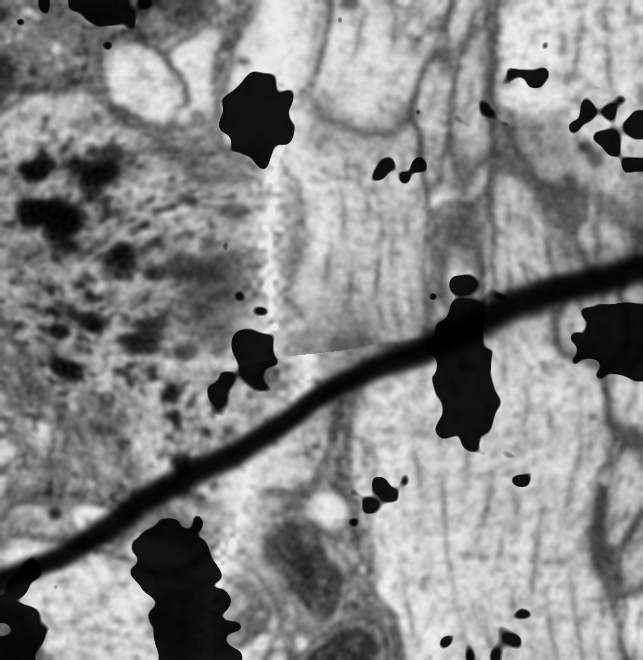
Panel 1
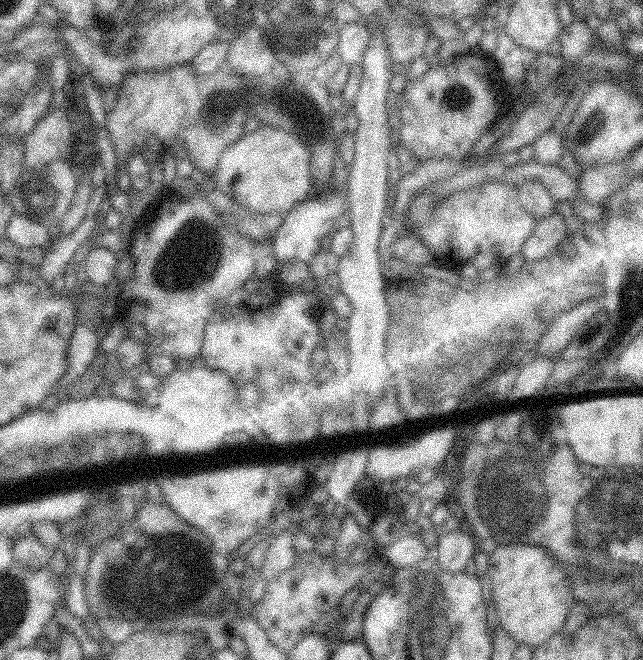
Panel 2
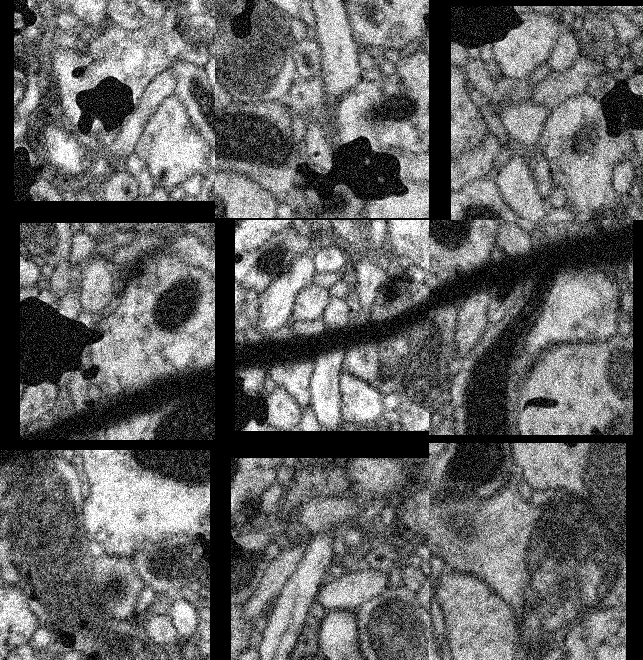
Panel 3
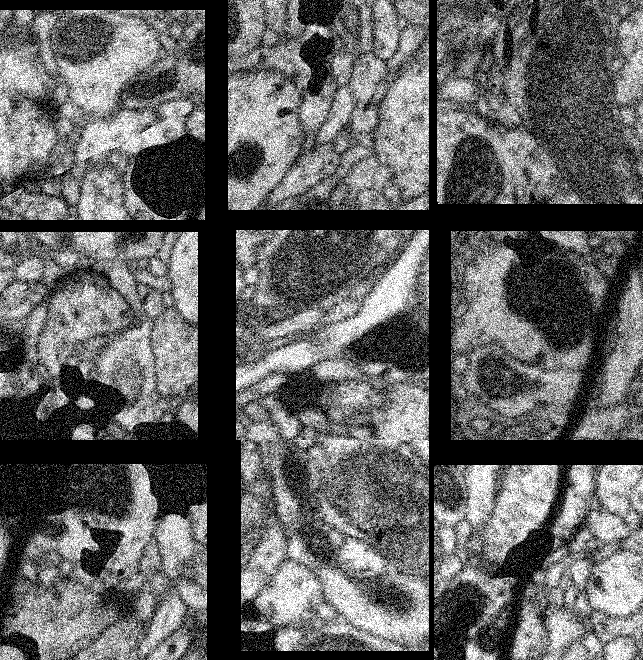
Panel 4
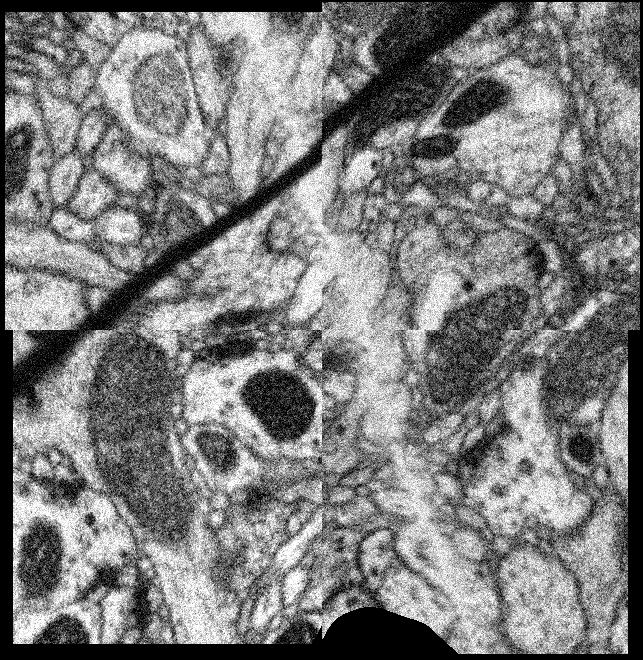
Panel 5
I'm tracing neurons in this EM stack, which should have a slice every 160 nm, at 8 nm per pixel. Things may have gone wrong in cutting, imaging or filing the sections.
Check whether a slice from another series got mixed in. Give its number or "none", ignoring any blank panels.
1

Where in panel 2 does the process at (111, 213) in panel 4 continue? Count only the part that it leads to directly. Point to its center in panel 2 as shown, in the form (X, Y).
(269, 344)

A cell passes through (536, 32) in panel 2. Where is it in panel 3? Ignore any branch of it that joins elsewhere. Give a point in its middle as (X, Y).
(527, 40)

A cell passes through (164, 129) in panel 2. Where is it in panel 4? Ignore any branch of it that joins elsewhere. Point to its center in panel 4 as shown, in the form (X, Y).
(286, 604)

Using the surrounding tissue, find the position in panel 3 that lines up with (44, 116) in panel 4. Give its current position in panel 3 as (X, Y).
(204, 324)

